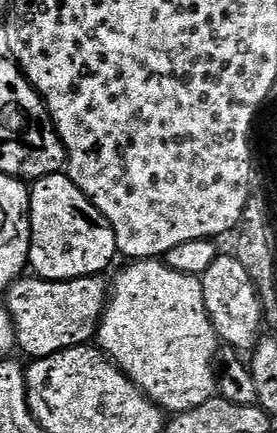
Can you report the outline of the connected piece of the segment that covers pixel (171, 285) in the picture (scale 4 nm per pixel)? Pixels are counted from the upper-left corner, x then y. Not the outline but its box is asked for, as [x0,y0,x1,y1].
[96,259,220,413]

